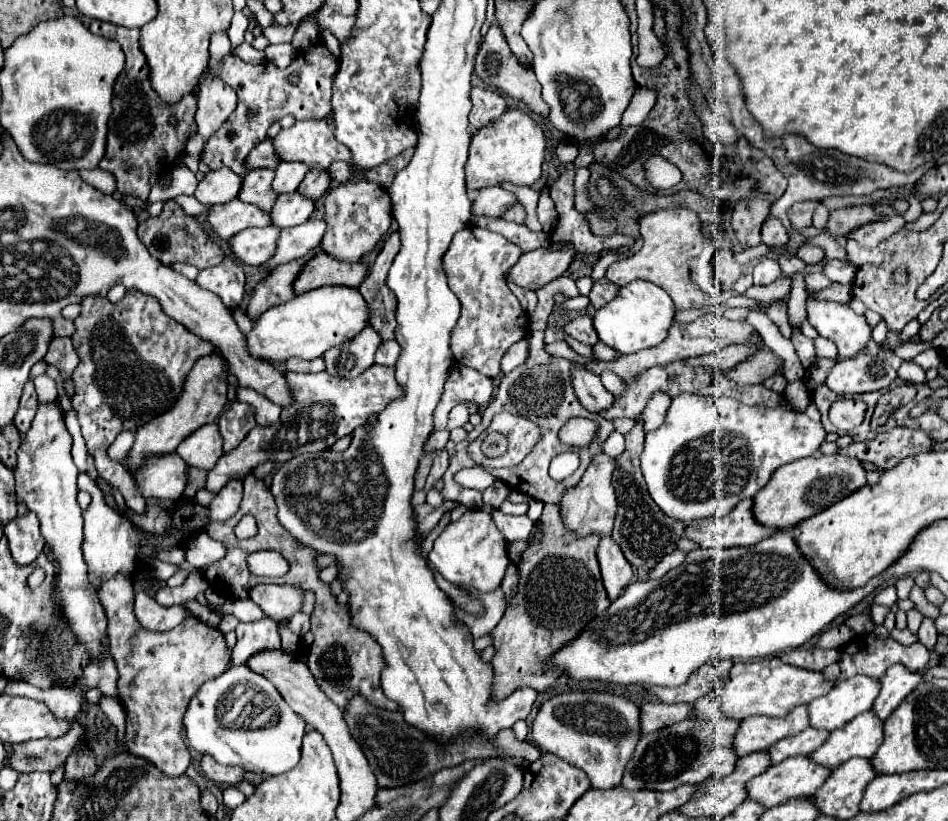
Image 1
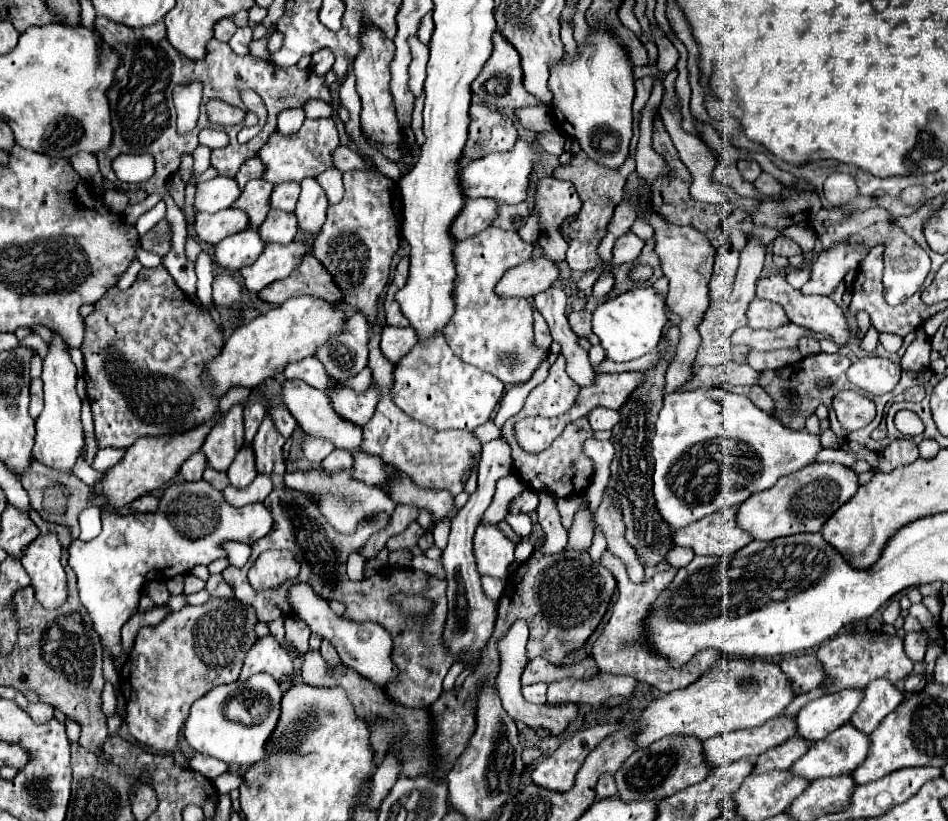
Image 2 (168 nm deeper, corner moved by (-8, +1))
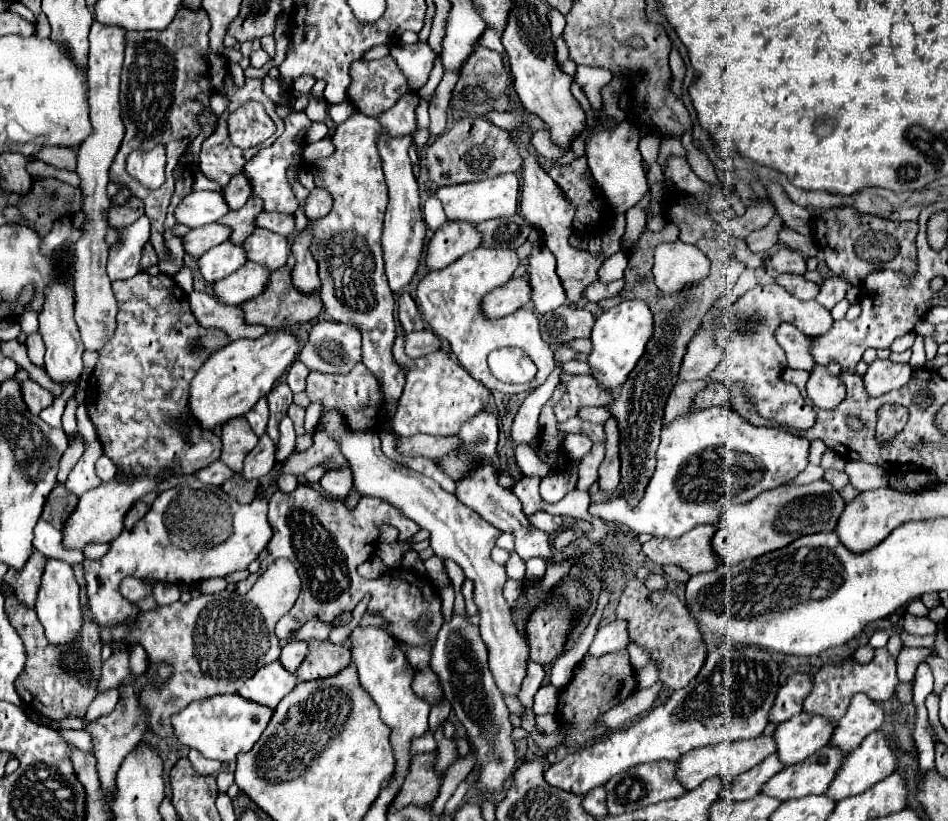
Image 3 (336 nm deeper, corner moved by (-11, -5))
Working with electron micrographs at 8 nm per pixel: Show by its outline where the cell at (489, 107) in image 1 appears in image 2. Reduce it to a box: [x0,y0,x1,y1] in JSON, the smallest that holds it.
[462,103,518,163]

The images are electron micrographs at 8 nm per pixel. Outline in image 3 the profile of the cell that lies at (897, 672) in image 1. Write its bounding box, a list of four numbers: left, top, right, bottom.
[831,693,885,751]

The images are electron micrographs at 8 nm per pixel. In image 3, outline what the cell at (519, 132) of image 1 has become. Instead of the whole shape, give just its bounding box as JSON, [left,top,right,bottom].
[437,173,519,223]

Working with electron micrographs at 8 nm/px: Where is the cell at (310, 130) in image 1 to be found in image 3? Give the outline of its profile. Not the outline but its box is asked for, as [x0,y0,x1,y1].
[243,113,313,213]

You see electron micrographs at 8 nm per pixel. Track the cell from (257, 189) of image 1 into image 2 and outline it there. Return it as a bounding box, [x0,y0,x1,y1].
[232,179,274,229]

